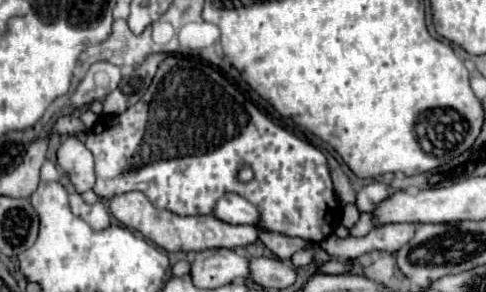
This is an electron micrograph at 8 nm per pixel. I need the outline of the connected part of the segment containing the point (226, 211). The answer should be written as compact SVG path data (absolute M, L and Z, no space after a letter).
M226 193L222 195L222 199L218 199L218 203L214 205L212 215L216 219L222 219L224 223L232 223L232 225L256 225L260 219L258 207L254 207L250 201L246 201L240 195L234 193Z

